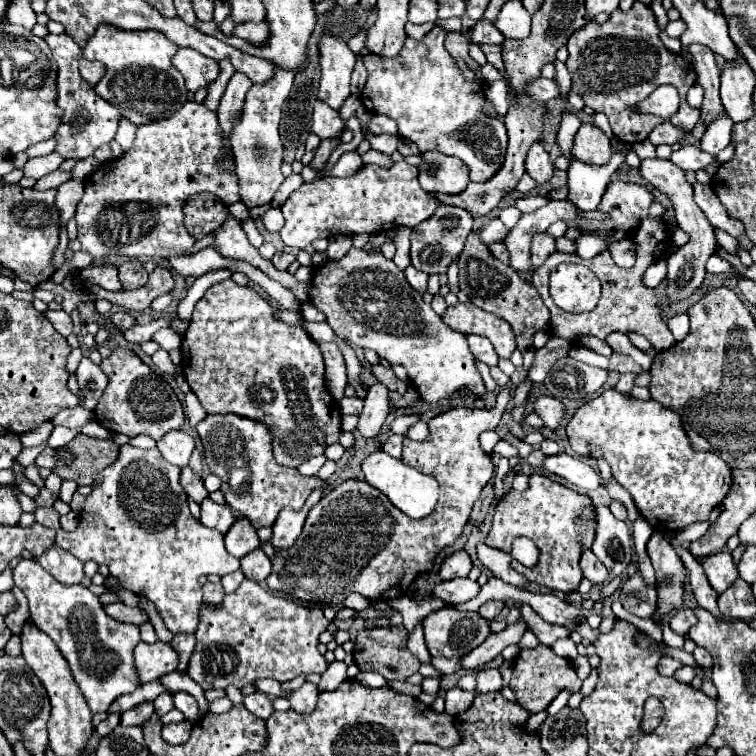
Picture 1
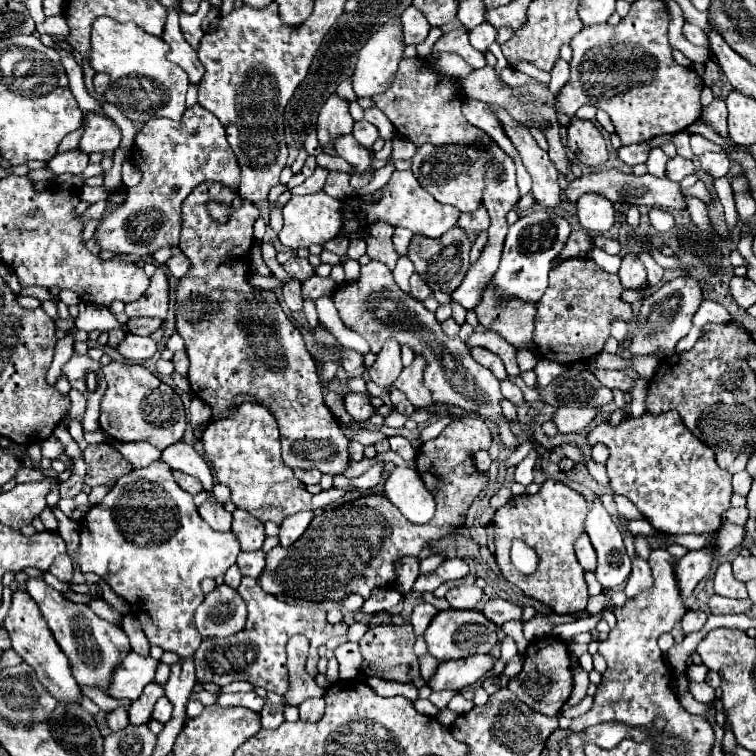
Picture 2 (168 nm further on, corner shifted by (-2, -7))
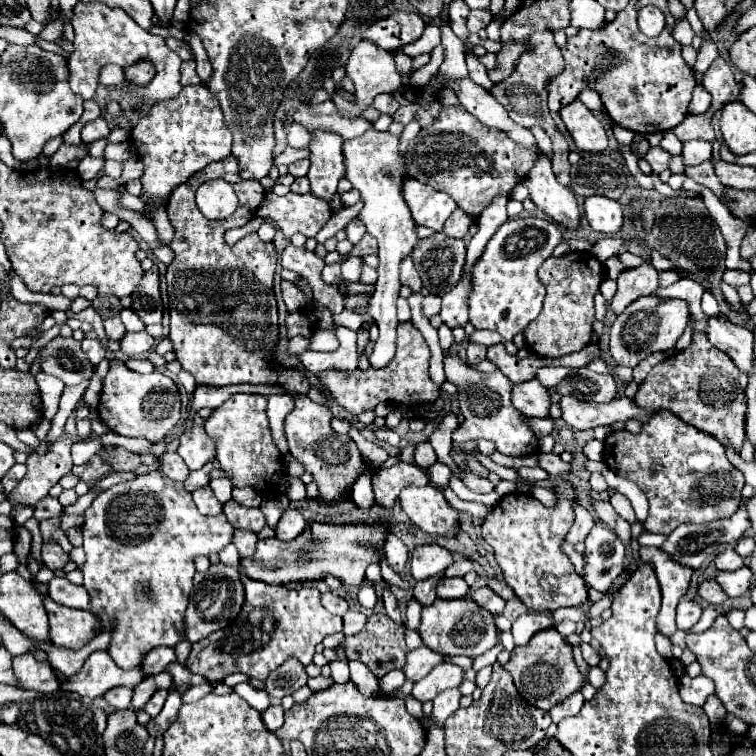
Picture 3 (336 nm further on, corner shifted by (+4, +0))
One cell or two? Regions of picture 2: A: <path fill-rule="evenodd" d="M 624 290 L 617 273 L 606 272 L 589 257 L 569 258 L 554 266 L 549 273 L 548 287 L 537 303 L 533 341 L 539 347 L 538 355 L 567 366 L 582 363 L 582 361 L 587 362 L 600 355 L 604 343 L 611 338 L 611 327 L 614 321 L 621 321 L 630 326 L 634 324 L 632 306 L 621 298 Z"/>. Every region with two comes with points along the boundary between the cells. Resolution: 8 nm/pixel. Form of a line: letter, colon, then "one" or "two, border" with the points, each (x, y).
A: one

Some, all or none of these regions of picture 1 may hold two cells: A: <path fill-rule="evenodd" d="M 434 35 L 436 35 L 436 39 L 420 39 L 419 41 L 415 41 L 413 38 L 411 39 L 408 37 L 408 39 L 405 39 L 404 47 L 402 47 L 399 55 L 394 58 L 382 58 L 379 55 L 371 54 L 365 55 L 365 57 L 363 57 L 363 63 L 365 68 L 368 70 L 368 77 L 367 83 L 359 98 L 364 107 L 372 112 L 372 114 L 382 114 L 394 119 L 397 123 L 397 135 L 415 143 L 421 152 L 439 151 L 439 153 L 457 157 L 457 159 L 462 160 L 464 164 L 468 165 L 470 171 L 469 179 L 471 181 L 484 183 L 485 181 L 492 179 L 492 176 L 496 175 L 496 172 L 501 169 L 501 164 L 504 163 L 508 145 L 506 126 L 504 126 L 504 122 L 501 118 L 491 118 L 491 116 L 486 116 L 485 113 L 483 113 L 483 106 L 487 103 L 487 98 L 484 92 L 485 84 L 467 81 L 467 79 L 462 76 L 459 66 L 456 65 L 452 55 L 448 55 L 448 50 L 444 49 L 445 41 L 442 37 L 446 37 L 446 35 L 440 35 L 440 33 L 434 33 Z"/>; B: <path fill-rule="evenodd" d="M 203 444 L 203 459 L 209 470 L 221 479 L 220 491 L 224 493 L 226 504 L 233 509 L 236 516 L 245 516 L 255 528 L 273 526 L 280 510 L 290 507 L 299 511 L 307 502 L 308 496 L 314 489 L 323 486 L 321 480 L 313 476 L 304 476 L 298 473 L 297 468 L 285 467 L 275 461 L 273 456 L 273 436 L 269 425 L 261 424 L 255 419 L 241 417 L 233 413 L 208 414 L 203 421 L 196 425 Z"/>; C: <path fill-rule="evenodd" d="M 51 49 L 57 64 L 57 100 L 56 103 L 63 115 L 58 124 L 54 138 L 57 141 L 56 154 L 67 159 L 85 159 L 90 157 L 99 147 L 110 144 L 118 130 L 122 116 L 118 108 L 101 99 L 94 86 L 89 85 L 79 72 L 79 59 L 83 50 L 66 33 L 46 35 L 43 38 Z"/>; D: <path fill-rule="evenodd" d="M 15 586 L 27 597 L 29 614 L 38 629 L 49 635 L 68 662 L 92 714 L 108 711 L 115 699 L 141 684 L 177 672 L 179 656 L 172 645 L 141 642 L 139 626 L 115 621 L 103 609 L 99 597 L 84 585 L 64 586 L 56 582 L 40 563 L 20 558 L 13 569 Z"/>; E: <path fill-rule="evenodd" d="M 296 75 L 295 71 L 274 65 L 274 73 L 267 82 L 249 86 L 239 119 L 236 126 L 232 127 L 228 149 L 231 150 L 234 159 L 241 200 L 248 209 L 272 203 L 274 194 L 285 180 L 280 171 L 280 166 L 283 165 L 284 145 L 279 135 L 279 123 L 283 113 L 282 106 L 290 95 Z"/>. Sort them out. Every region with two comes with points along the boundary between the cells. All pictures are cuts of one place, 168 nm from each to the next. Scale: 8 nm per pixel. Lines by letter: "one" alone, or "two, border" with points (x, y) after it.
A: one
B: one
C: one
D: two, border (140, 641), (132, 651), (132, 663), (136, 678), (140, 684)
E: one

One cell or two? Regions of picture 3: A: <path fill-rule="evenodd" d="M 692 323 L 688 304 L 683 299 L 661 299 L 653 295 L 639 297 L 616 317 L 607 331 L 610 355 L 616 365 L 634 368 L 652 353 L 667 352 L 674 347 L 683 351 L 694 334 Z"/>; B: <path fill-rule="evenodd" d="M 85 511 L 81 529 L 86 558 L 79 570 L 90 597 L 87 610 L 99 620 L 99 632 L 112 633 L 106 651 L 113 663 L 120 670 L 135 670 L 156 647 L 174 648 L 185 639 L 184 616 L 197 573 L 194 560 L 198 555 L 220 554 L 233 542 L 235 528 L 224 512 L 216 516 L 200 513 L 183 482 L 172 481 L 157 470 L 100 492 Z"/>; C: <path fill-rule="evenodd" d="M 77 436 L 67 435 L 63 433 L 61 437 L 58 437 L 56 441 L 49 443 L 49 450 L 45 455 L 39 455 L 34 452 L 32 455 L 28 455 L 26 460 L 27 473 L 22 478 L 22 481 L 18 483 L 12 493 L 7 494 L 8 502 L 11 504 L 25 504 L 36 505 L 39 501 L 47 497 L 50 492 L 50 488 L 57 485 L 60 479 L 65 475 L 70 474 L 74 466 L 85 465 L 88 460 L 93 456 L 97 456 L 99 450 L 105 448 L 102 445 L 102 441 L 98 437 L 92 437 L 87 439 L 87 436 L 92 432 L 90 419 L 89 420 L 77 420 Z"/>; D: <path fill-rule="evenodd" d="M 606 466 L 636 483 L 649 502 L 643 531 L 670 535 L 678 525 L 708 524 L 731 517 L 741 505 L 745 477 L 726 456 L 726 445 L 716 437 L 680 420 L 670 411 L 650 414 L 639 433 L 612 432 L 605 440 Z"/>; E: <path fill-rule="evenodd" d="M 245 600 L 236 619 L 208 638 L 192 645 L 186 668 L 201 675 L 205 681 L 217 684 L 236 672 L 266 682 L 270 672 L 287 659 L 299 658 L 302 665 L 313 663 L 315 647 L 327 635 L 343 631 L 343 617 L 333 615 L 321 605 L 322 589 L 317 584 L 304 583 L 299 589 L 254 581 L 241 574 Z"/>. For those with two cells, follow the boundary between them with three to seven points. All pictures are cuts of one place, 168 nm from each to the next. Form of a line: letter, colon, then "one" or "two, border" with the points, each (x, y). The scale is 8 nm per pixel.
A: two, border (689, 315), (681, 334), (675, 342), (675, 346)
B: one
C: two, border (86, 438), (77, 441), (70, 448), (70, 455), (75, 465)
D: one
E: one

